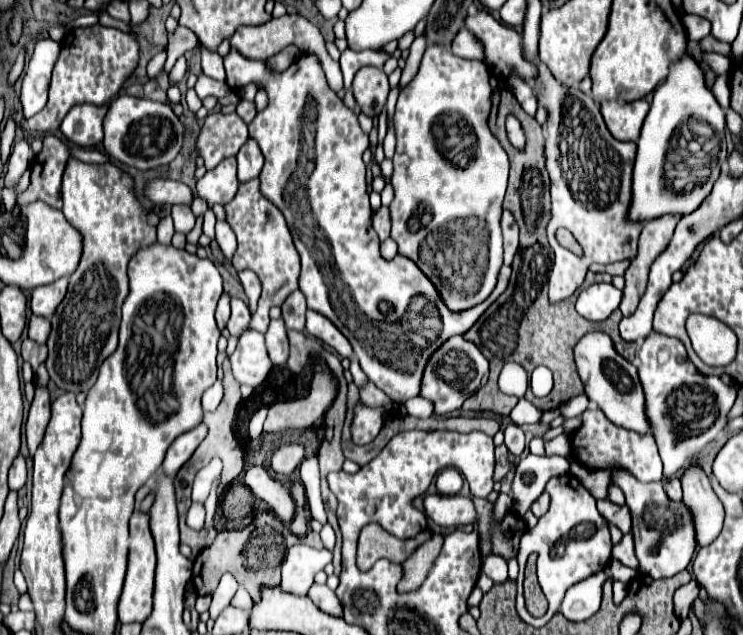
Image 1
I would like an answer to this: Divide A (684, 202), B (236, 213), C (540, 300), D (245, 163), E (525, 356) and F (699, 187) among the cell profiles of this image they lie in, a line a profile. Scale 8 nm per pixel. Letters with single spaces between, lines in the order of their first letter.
A F
B
C E
D

